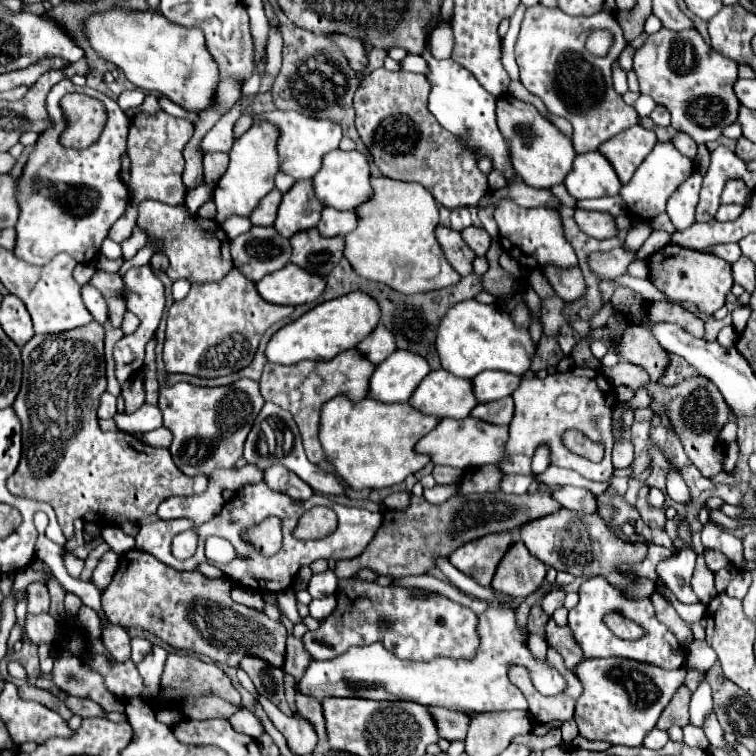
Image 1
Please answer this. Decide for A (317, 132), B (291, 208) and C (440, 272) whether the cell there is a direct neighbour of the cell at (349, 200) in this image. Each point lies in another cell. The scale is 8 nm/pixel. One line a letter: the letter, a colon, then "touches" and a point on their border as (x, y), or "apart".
A: touches (321, 161)
B: touches (315, 196)
C: touches (370, 195)

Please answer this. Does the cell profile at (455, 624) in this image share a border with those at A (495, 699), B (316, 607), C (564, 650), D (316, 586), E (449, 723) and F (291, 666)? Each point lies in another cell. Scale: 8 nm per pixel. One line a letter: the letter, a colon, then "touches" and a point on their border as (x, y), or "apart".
A: touches (406, 659)
B: touches (332, 609)
C: apart
D: touches (337, 585)
E: apart
F: touches (305, 650)

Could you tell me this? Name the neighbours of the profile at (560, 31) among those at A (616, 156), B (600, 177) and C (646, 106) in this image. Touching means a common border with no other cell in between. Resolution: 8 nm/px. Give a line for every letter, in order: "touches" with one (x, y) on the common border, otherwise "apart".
A: touches (617, 134)
B: touches (586, 152)
C: touches (636, 111)

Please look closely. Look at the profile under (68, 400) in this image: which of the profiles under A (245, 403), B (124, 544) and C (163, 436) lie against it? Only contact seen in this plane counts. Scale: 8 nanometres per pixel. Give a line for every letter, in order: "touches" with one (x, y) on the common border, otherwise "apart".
A: touches (181, 470)
B: touches (110, 524)
C: touches (152, 446)

